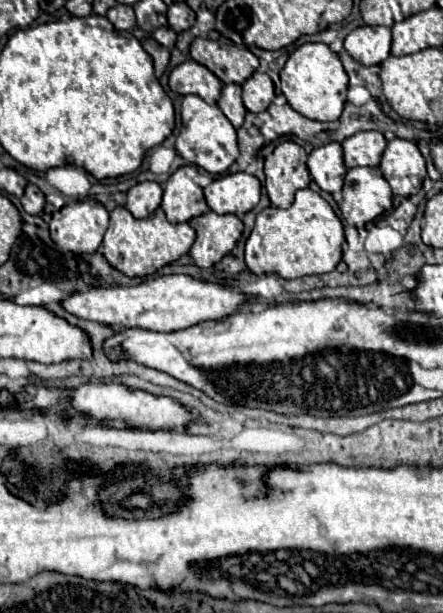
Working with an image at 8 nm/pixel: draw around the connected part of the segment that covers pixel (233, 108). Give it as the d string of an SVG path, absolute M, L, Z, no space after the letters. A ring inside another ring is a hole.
M236 83L224 85L222 87L222 97L218 99L218 107L230 119L230 123L238 129L244 123L244 115L246 115L246 109L244 109L244 103L242 103L240 85L236 85Z

